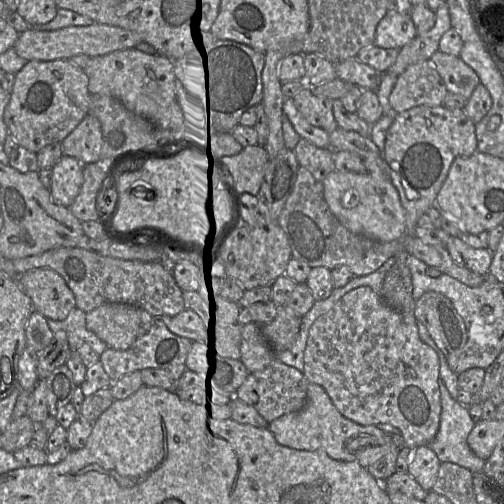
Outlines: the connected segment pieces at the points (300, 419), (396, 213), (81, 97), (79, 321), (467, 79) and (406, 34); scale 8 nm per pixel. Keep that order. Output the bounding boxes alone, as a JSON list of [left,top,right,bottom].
[[267,382,403,468],[323,170,406,242],[4,59,90,153],[47,307,107,355],[430,50,480,100],[373,10,416,50]]

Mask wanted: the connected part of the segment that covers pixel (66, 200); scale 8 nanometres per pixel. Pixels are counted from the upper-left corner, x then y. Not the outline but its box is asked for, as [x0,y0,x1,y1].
[50,155,83,207]

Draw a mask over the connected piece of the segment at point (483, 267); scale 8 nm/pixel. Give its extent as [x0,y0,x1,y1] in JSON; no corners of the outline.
[445,236,493,277]

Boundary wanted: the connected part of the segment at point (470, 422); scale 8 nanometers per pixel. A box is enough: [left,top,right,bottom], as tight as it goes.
[428,377,485,474]

